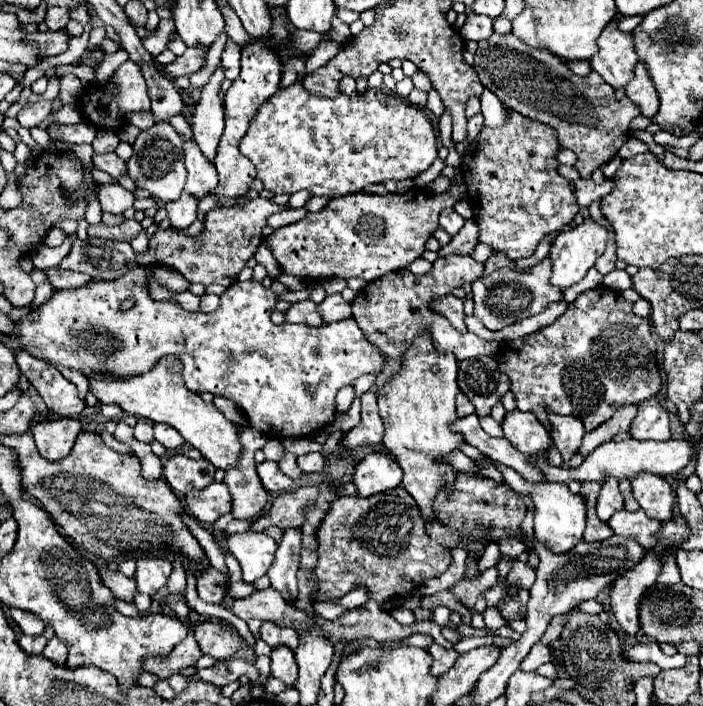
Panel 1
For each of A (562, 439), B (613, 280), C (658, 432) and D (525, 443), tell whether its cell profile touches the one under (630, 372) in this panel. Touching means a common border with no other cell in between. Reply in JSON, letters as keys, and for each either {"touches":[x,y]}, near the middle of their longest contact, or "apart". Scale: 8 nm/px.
{"A":{"touches":[564,415]},"B":{"touches":[612,289]},"C":{"touches":[649,399]},"D":{"touches":[534,415]}}

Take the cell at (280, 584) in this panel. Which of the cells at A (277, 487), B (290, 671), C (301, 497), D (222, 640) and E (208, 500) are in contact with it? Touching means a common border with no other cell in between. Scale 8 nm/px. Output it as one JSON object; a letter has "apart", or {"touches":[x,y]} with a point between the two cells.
{"A":"apart","B":"apart","C":{"touches":[292,527]},"D":"apart","E":"apart"}

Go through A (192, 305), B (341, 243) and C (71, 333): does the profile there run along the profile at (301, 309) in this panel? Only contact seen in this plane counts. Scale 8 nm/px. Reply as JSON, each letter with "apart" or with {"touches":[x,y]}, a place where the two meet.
{"A":"apart","B":"apart","C":{"touches":[305,324]}}

